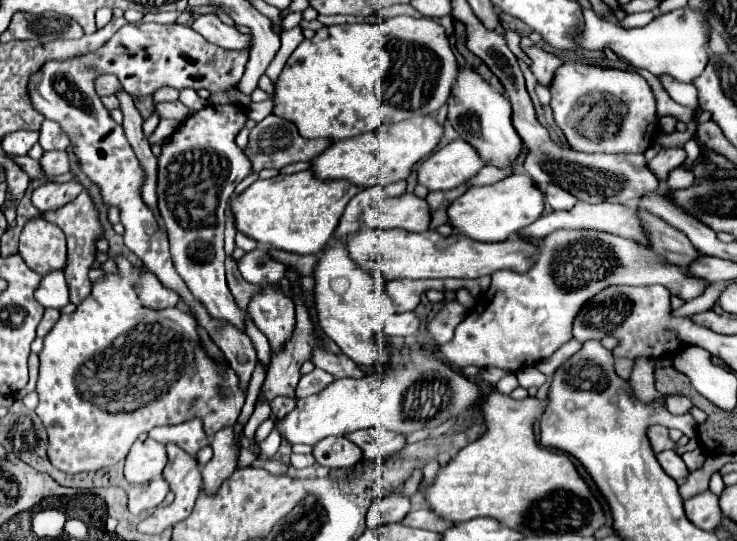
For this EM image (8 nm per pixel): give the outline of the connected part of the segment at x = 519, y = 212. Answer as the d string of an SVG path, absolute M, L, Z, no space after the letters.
M510 174L508 178L492 184L492 186L472 186L460 198L456 198L446 214L448 224L462 236L468 236L478 242L498 242L516 236L518 230L526 228L544 210L542 192L536 188L530 176L526 174Z

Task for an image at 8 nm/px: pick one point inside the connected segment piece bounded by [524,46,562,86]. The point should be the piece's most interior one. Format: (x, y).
(542, 64)

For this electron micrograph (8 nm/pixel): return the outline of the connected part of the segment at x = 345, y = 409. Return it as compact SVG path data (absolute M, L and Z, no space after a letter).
M396 350L384 372L360 380L334 380L320 394L298 400L296 408L276 422L276 430L290 444L310 446L328 436L344 436L372 426L408 436L422 428L432 430L458 416L480 396L480 388L468 382L460 370L448 368L448 364L428 356L424 350Z

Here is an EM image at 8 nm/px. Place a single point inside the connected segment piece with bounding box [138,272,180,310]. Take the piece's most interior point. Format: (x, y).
(151, 292)

